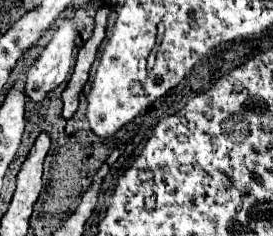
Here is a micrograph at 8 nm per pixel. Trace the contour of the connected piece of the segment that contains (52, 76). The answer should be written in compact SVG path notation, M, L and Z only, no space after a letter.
M62 20L58 30L54 30L52 40L40 52L38 60L28 68L24 94L38 104L52 90L56 90L68 76L72 68L72 52L74 52L76 30L70 20Z

